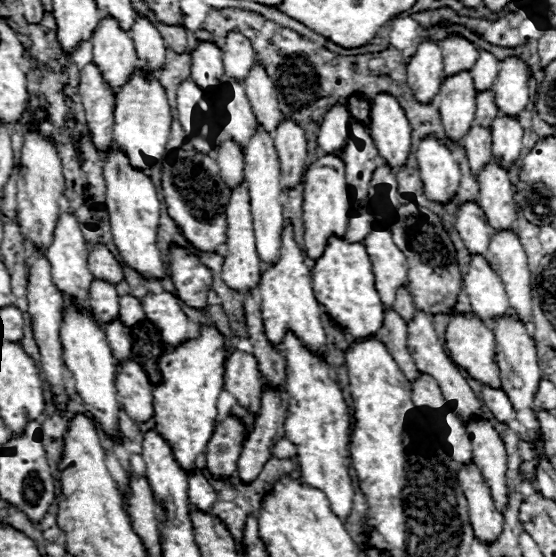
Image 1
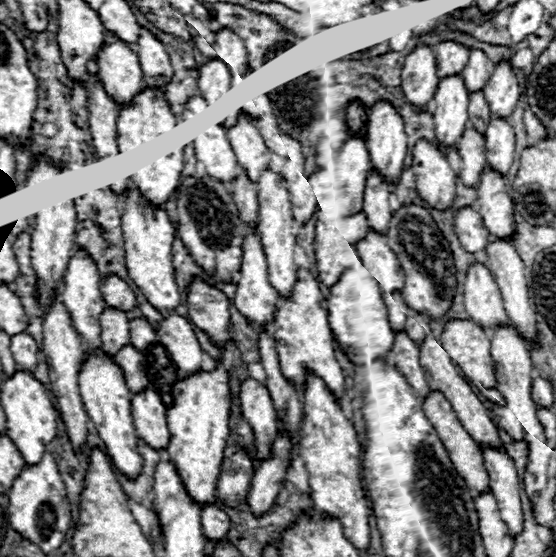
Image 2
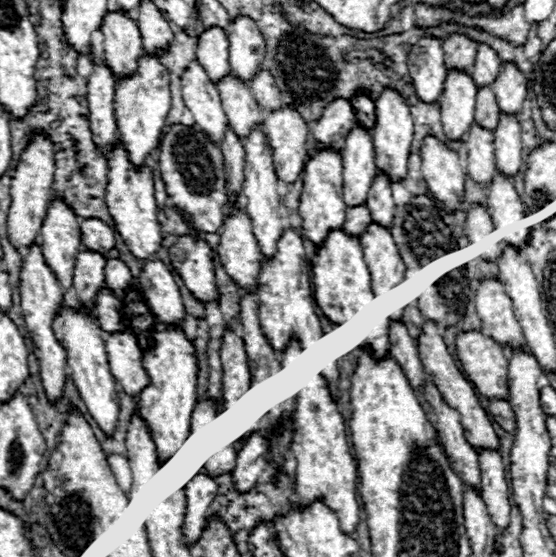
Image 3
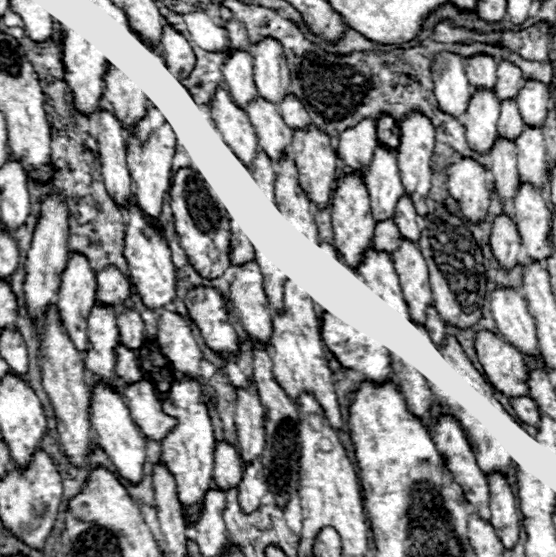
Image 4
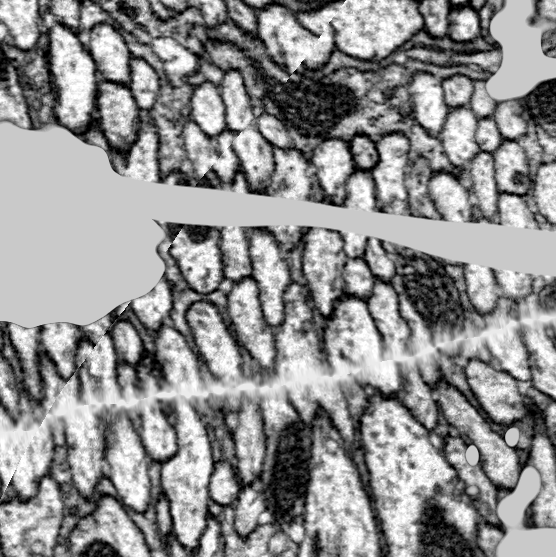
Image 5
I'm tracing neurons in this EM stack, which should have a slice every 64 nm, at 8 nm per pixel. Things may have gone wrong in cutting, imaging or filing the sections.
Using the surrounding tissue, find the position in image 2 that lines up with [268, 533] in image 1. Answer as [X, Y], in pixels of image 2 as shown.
[281, 554]

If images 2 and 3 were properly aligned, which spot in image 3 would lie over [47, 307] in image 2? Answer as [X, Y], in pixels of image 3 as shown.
[23, 236]

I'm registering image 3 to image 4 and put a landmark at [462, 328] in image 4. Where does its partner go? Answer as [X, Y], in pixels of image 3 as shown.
[447, 336]

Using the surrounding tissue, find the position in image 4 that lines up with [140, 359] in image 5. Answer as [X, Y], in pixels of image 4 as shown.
[145, 354]

